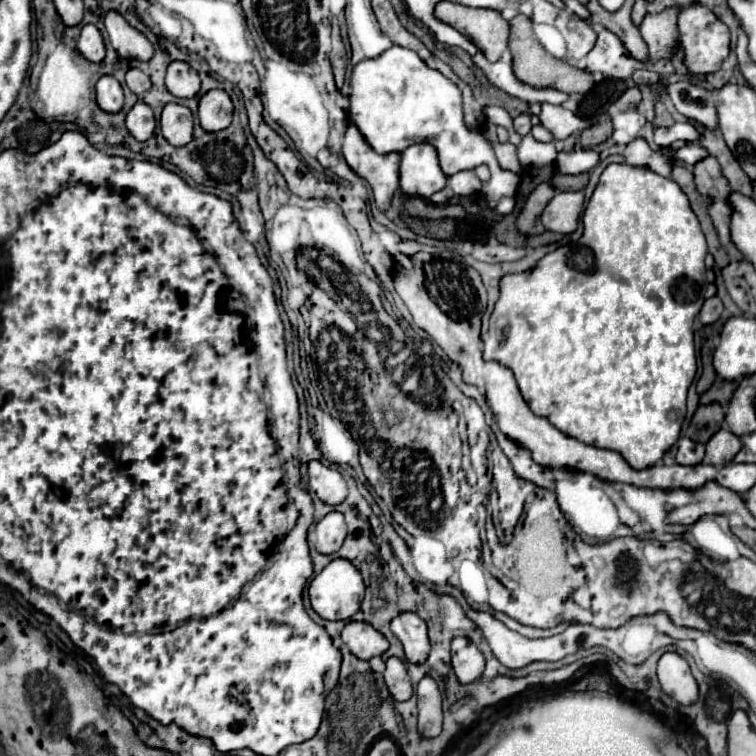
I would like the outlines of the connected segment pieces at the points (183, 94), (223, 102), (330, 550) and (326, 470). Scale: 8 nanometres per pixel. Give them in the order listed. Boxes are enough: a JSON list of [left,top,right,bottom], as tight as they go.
[[165,62,201,98],[199,90,233,132],[315,514,347,554],[309,460,347,506]]

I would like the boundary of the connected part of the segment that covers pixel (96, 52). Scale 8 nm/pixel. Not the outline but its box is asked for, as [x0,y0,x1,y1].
[77,24,105,62]

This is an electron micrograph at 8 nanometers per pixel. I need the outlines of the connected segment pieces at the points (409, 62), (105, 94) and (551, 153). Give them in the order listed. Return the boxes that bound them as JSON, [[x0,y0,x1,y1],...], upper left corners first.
[[349,46,503,176],[97,76,123,112],[517,134,557,166]]

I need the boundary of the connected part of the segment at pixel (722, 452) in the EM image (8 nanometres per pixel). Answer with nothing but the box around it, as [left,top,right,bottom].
[703,428,743,466]

